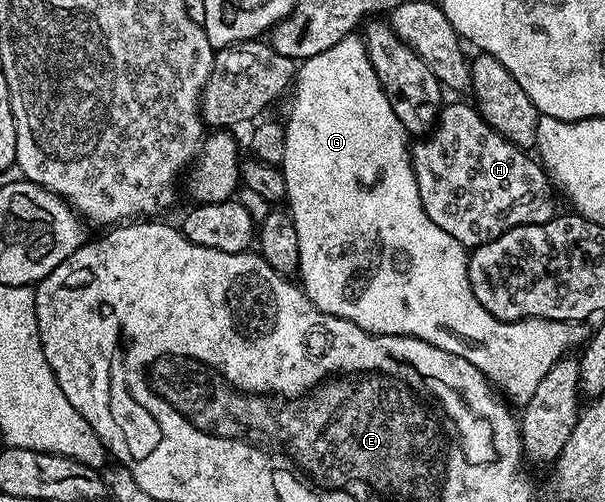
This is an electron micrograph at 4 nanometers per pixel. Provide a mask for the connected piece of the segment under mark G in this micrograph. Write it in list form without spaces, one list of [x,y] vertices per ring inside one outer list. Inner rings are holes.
[[[351,35],[340,39],[336,47],[328,47],[328,51],[320,51],[320,55],[312,55],[305,58],[296,69],[296,88],[294,93],[294,106],[290,109],[290,121],[286,125],[286,142],[284,143],[284,159],[280,166],[286,184],[286,201],[292,219],[296,223],[296,239],[300,247],[300,263],[297,276],[300,278],[302,290],[308,295],[308,299],[314,301],[314,305],[321,313],[336,315],[348,319],[369,333],[376,335],[396,335],[397,337],[415,337],[429,345],[440,347],[452,355],[460,355],[460,359],[468,359],[472,367],[476,367],[486,376],[491,386],[503,389],[508,396],[514,397],[515,406],[521,407],[528,403],[532,391],[548,371],[560,360],[571,352],[573,345],[581,346],[587,340],[588,329],[582,323],[569,321],[549,321],[546,318],[528,318],[526,320],[504,322],[494,318],[484,307],[480,305],[469,285],[468,249],[461,245],[448,231],[440,231],[432,219],[424,211],[420,203],[420,195],[416,187],[416,175],[410,165],[411,146],[406,145],[408,134],[406,128],[396,119],[392,111],[392,103],[388,103],[388,95],[384,95],[384,87],[380,87],[380,79],[376,79],[376,71],[368,59],[366,43],[361,36]]]

